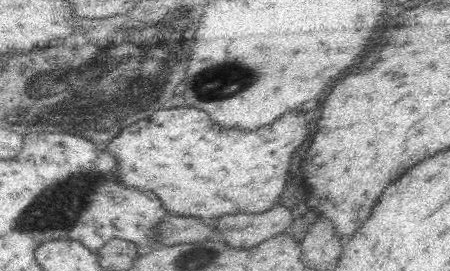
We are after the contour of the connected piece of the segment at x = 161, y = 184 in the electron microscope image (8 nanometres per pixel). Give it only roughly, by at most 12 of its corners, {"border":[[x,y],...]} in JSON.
{"border":[[172,108],[110,142],[176,216],[270,210],[298,110],[244,132]]}

